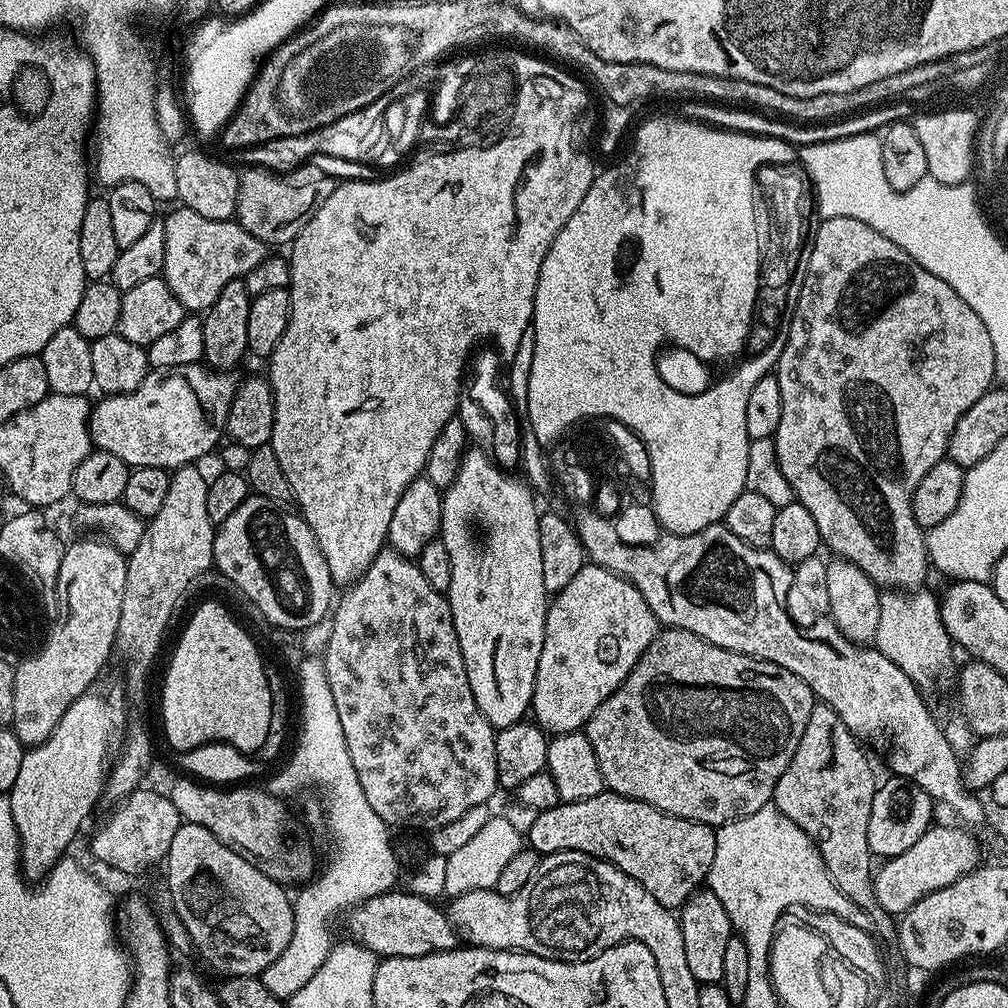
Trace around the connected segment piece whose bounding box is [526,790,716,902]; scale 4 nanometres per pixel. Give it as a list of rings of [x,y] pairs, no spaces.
[[[603,791],[599,792],[594,798],[586,798],[585,800],[569,800],[562,802],[558,806],[554,806],[545,812],[537,812],[531,817],[532,825],[526,828],[526,840],[529,845],[541,846],[540,844],[552,844],[548,846],[558,846],[562,852],[587,852],[591,851],[592,855],[599,856],[601,860],[609,860],[610,863],[616,864],[626,874],[630,874],[630,878],[634,878],[646,890],[650,890],[650,894],[654,894],[654,898],[665,902],[683,902],[692,897],[693,892],[697,891],[707,881],[708,871],[710,870],[710,862],[714,862],[714,846],[716,845],[716,828],[710,824],[699,824],[693,820],[686,818],[678,818],[671,816],[669,812],[658,810],[654,806],[650,806],[641,800],[631,800],[629,796],[619,796],[617,792]]]

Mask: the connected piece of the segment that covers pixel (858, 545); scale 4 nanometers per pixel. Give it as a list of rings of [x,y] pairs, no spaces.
[[[830,216],[815,225],[806,278],[798,294],[786,346],[776,360],[774,375],[778,378],[782,394],[782,419],[778,421],[774,437],[778,466],[786,482],[790,482],[795,503],[806,506],[806,510],[813,515],[821,545],[837,557],[858,566],[858,570],[862,570],[881,589],[919,589],[923,585],[920,583],[930,573],[930,561],[925,529],[920,528],[914,518],[914,490],[918,490],[918,482],[926,478],[929,470],[947,457],[950,434],[954,434],[958,418],[962,418],[962,414],[966,414],[966,410],[970,410],[970,406],[974,406],[974,402],[978,402],[978,398],[982,398],[982,394],[986,394],[996,380],[994,342],[990,342],[990,333],[986,326],[982,326],[982,318],[978,318],[978,314],[974,314],[974,310],[970,310],[970,306],[966,306],[966,302],[962,302],[962,298],[958,298],[958,294],[954,294],[942,278],[918,266],[918,262],[914,262],[906,250],[894,246],[890,238],[858,222],[858,218]]]

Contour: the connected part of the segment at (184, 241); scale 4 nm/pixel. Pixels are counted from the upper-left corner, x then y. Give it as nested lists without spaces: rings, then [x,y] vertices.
[[[176,206],[168,217],[163,217],[162,223],[166,230],[166,262],[162,275],[170,290],[174,290],[174,298],[192,314],[207,312],[218,302],[218,294],[222,294],[226,282],[245,277],[266,257],[264,243],[235,219],[202,218],[194,210]]]

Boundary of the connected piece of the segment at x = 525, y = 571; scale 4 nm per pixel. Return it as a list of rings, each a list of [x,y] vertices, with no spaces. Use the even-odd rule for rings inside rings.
[[[475,446],[469,447],[462,458],[462,466],[449,488],[443,489],[442,522],[440,523],[439,540],[450,553],[450,586],[446,593],[450,614],[454,618],[454,630],[458,634],[458,646],[462,650],[462,662],[466,666],[466,678],[470,678],[470,690],[474,694],[474,702],[480,713],[499,730],[506,726],[521,723],[529,715],[534,694],[534,678],[538,674],[538,658],[542,658],[542,642],[546,630],[546,614],[550,603],[550,593],[546,590],[546,582],[542,582],[542,542],[538,534],[540,515],[534,510],[534,498],[527,483],[519,475],[505,470],[492,459],[487,451]]]

